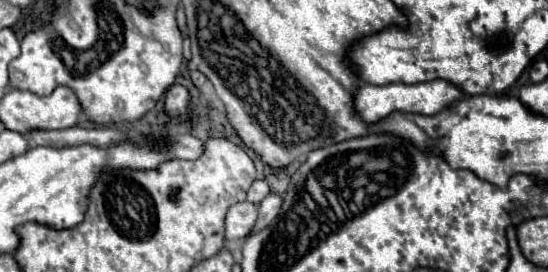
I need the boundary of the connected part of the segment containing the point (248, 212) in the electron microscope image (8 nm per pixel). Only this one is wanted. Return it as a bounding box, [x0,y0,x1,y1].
[225,202,257,240]

